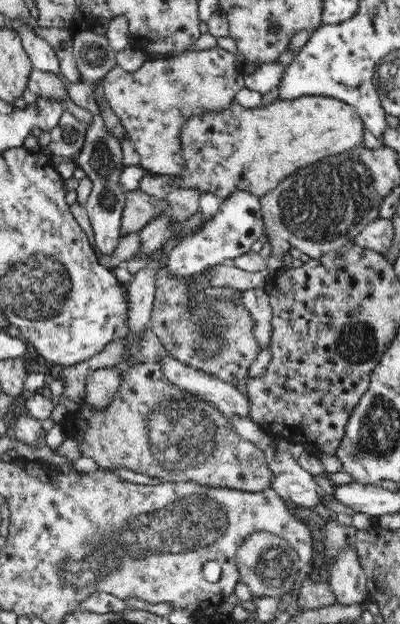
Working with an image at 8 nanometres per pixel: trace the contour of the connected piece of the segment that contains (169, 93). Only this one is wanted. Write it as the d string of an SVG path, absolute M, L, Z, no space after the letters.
M218 45L213 48L206 48L202 50L187 50L178 56L173 57L163 57L161 59L153 60L148 59L137 71L129 73L119 66L113 67L105 77L100 81L101 87L104 91L104 96L107 104L111 107L111 110L115 112L115 115L120 119L120 123L124 128L125 137L131 141L135 151L140 155L140 166L148 170L151 174L157 175L170 175L171 177L180 176L188 166L186 159L182 154L182 143L180 140L180 135L182 134L183 128L185 127L185 122L192 118L193 116L200 116L201 114L219 114L223 111L227 111L233 103L236 102L235 95L240 89L243 89L244 75L239 73L238 70L239 63L236 62L236 55L228 50L220 48Z

